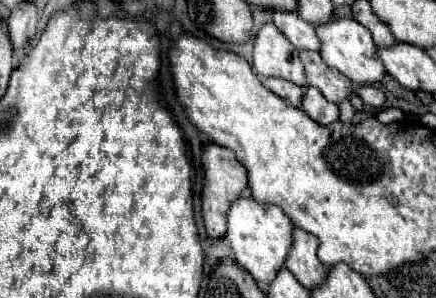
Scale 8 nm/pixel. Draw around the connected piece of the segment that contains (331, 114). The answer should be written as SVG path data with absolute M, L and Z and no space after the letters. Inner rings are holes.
M309 87L309 89L305 91L303 111L305 111L311 119L315 119L319 125L323 125L323 123L333 123L333 121L339 119L339 107L337 107L335 103L327 101L327 99L319 93L319 89L315 89L315 87Z

